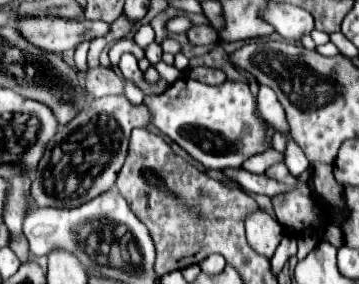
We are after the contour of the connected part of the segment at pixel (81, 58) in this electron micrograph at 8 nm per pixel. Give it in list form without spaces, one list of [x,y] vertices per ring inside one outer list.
[[[89,42],[79,44],[77,50],[75,50],[75,66],[83,74],[87,74],[87,70],[89,70],[89,66],[87,66],[87,50],[89,50]]]

